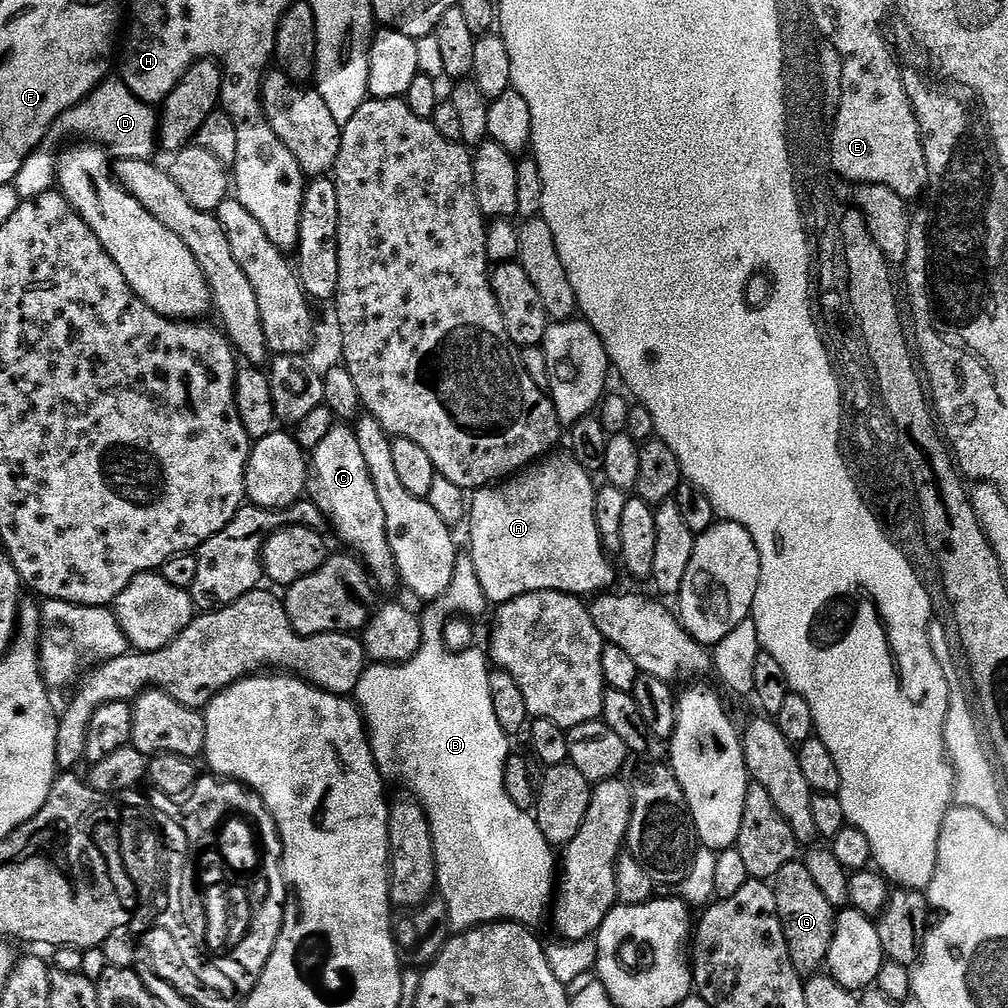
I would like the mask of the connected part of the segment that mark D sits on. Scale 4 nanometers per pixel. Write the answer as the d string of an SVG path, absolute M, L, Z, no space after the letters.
M105 78L101 80L100 83L93 88L90 95L79 100L70 110L63 112L63 114L49 126L44 141L38 148L32 151L30 158L26 158L26 162L22 162L22 170L18 170L14 181L16 193L19 194L21 200L38 198L38 194L46 194L57 187L56 165L58 163L58 153L61 151L62 146L75 140L91 142L107 150L113 157L121 160L152 160L154 156L152 151L157 151L158 148L158 116L154 111L153 105L145 104L143 100L138 99L138 97L124 85L123 80L119 78Z

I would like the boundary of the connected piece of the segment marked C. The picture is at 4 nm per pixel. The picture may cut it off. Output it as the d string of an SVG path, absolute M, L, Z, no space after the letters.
M337 423L326 438L311 449L307 461L306 496L318 506L318 510L322 510L325 521L345 544L341 545L355 553L360 563L368 569L375 587L397 587L396 563L386 538L386 516L382 514L382 502L378 502L378 490L374 490L374 482L370 482L370 470L366 470L366 458L362 458L355 431L347 423Z

